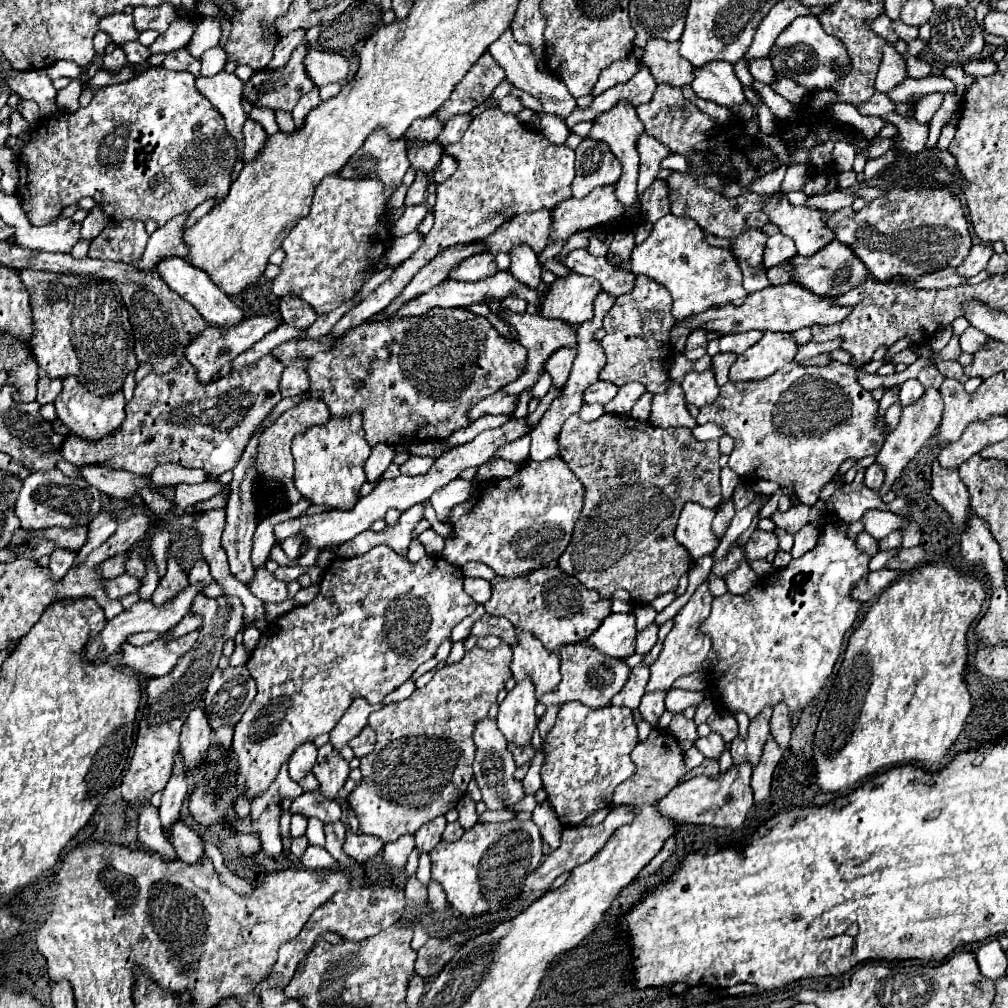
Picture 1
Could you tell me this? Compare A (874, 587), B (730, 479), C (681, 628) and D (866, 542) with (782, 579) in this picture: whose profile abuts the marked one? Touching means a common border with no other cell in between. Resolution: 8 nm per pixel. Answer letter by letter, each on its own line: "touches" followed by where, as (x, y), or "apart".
A: touches (854, 587)
B: apart
C: touches (702, 621)
D: touches (860, 550)

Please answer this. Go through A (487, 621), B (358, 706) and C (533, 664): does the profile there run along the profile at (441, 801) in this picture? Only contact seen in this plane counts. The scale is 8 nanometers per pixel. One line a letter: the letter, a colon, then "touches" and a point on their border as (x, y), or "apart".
A: touches (507, 643)
B: touches (370, 714)
C: touches (511, 662)

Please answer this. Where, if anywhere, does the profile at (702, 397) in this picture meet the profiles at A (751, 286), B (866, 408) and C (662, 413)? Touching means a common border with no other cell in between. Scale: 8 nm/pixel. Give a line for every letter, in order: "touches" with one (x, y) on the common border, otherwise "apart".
A: apart
B: touches (713, 400)
C: touches (683, 395)

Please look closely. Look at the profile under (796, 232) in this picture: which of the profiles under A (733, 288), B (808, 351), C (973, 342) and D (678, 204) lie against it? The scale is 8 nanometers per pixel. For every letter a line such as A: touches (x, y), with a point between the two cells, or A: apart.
A: apart
B: apart
C: apart
D: touches (764, 210)

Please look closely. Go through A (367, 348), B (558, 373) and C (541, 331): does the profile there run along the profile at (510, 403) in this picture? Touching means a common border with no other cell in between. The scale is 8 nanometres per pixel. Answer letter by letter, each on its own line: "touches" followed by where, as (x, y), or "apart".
A: touches (477, 402)
B: apart
C: touches (509, 394)

